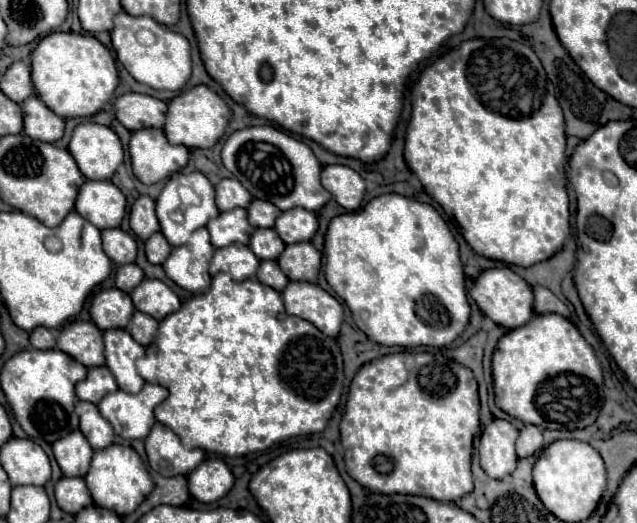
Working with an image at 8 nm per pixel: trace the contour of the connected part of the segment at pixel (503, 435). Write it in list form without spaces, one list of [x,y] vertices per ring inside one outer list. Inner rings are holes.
[[[493,419],[481,437],[479,455],[483,471],[493,479],[503,479],[517,467],[515,441],[519,431],[505,419]]]

